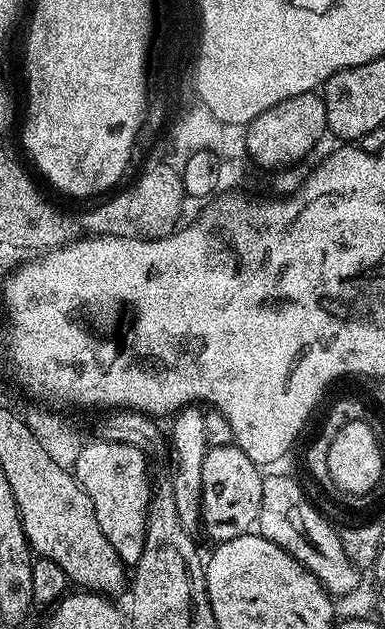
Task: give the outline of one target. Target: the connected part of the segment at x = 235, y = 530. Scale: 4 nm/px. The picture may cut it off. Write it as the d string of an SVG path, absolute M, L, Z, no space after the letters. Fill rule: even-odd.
M237 445L213 446L208 449L204 456L201 477L201 502L200 516L201 529L212 538L212 543L228 542L237 536L248 533L258 523L261 512L261 488L263 487L264 475L260 467L255 465L249 456Z

